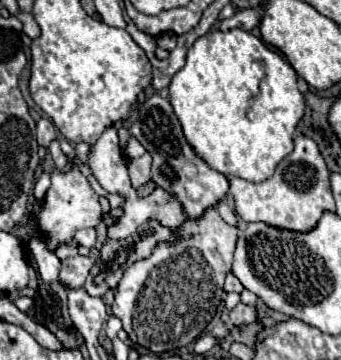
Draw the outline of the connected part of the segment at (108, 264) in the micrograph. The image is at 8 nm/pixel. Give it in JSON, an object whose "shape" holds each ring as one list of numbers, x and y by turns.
{"shape":[[148,220,146,224,142,224,132,236,124,238,124,240,110,240,108,244,102,246,100,250,100,260,94,264,94,268,90,270,88,278,86,278,86,284,84,284,84,290,90,294,90,296,104,296,110,286,116,286,122,278,122,274,138,260,142,258,148,258,154,250,154,246,158,246,158,242,176,242,178,240,178,232,176,230,170,230,168,226,162,226,158,220]]}

